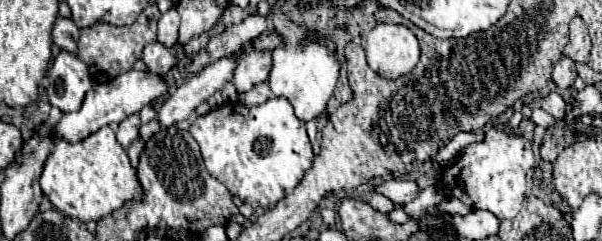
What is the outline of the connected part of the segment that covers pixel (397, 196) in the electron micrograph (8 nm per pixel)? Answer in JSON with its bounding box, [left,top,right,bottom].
[374,181,418,203]

